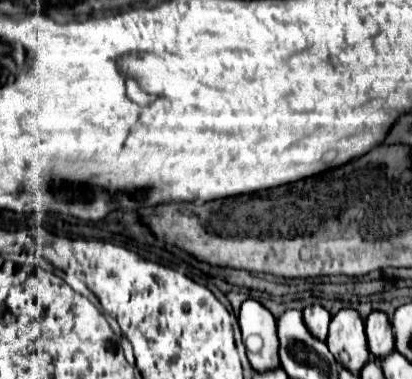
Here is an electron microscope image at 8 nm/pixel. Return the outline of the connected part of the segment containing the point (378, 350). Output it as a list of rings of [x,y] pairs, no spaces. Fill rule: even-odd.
[[[371,312],[365,322],[365,334],[369,342],[369,352],[375,358],[383,358],[383,354],[389,354],[395,350],[395,338],[391,330],[391,322],[383,312]]]

